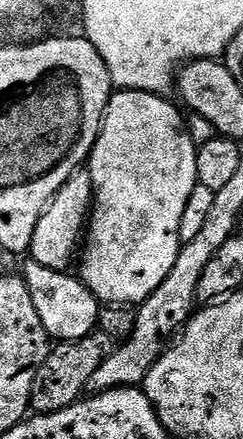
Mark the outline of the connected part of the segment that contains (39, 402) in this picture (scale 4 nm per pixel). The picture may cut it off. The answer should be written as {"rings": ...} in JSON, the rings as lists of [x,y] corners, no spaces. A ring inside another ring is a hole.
{"rings":[[[99,328],[77,342],[66,342],[49,349],[46,360],[36,370],[34,388],[30,392],[31,409],[36,414],[62,412],[62,408],[80,401],[90,384],[90,376],[112,355],[114,339]]]}

